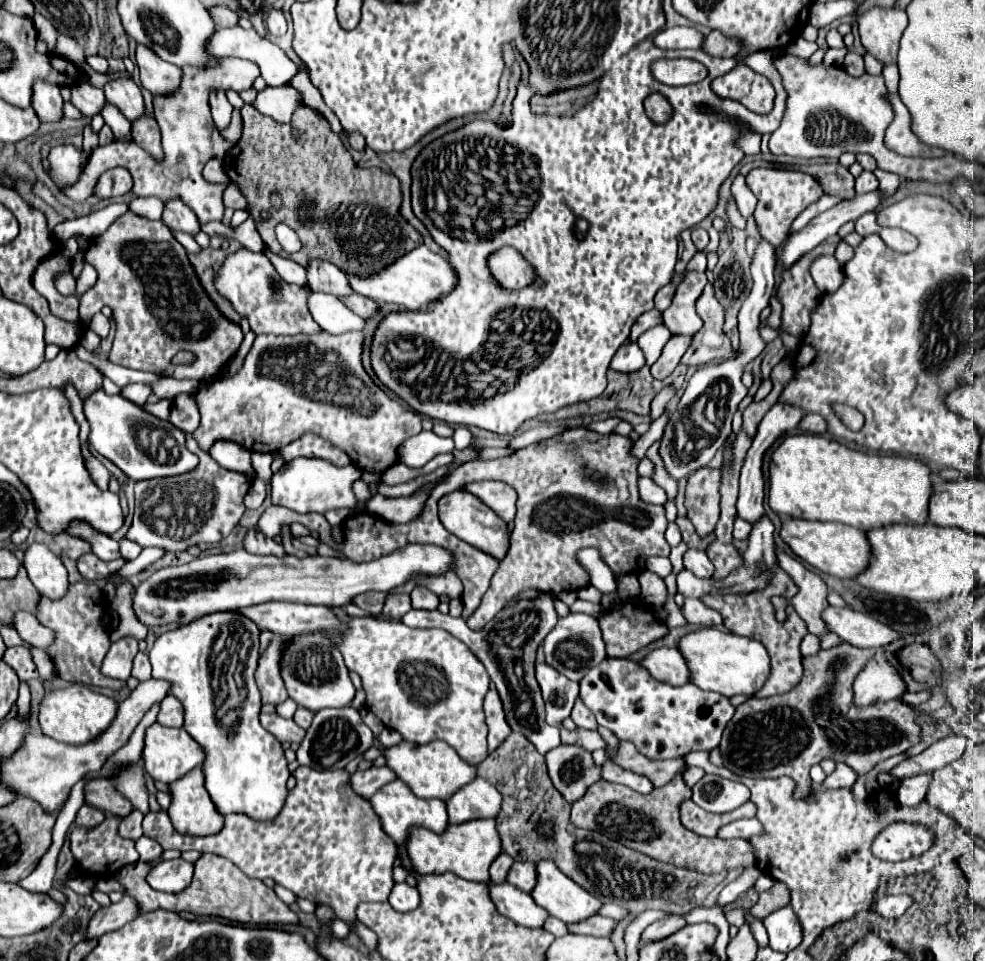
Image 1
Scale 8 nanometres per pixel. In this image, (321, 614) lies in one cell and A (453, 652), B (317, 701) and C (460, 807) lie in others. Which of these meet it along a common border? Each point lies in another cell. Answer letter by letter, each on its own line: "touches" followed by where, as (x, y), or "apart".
A: touches (334, 614)
B: touches (306, 633)
C: apart

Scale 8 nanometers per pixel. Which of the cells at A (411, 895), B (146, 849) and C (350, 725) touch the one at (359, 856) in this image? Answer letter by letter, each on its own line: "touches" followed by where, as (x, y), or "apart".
A: touches (390, 892)
B: touches (154, 840)
C: touches (323, 769)

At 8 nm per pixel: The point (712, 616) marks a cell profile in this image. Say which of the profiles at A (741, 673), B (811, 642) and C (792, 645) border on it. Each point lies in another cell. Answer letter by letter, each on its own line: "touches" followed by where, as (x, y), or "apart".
A: touches (711, 627)
B: apart
C: touches (714, 609)

